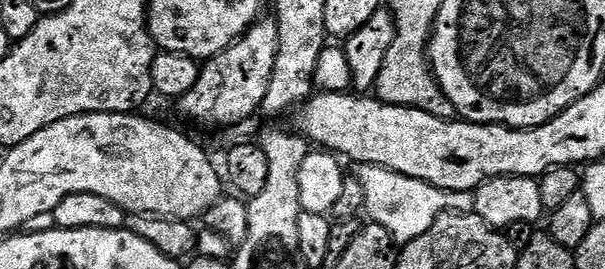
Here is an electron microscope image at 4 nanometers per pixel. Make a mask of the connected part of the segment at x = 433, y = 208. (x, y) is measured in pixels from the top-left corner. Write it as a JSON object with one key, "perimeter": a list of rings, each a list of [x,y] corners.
{"perimeter":[[[358,164],[353,169],[353,177],[358,178],[364,187],[364,210],[365,213],[370,213],[369,221],[373,225],[383,226],[389,234],[393,234],[395,243],[405,244],[424,236],[424,232],[432,228],[441,214],[473,211],[473,193],[441,190],[424,180],[404,176],[376,164]]]}

